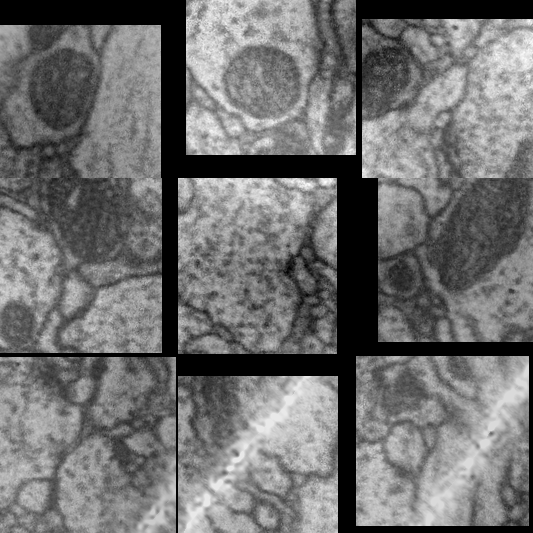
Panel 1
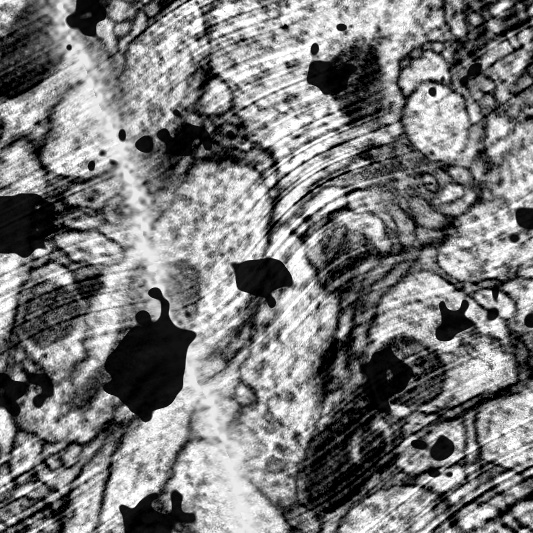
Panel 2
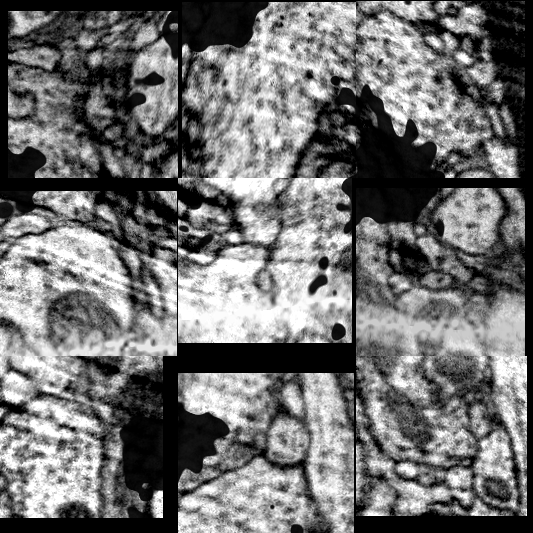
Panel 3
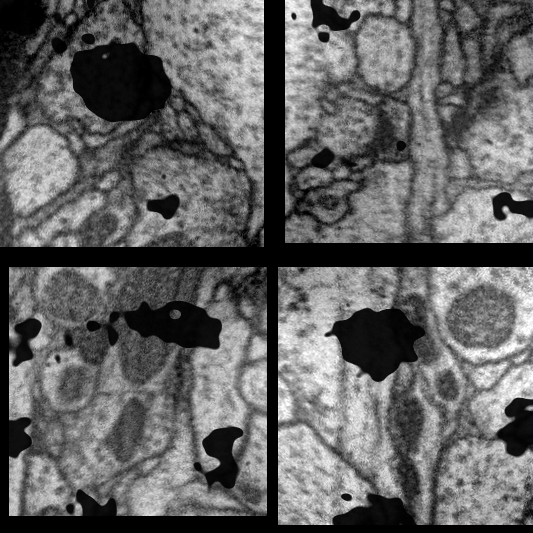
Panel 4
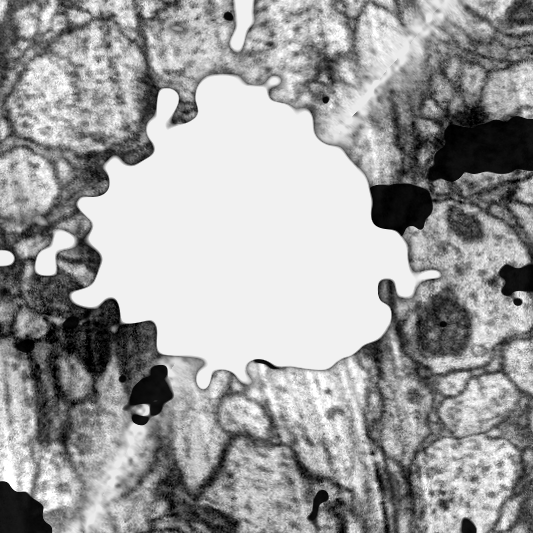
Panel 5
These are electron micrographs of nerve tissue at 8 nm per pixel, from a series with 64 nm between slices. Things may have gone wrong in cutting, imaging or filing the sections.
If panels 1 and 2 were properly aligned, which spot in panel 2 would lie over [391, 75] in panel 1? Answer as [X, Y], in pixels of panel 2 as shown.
[332, 243]

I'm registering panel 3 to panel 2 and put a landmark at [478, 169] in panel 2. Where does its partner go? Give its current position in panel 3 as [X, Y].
[107, 116]

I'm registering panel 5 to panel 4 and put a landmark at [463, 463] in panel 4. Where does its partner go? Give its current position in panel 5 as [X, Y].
[440, 460]

